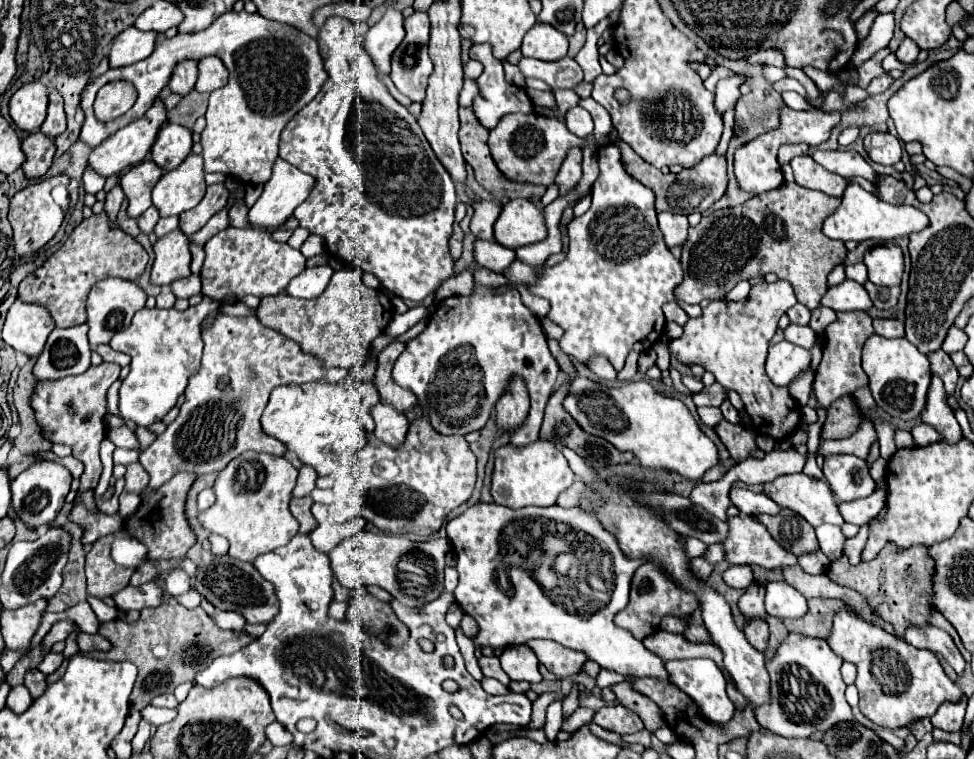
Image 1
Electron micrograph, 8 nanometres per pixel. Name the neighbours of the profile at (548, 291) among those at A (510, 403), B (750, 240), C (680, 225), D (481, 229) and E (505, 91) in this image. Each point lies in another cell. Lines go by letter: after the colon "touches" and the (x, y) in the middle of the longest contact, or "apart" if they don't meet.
A: apart
B: touches (680, 282)
C: touches (661, 232)
D: apart
E: apart

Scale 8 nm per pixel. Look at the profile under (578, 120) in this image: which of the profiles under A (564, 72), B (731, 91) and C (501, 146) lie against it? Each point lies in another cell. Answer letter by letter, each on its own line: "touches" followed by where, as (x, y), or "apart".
A: apart
B: apart
C: touches (574, 133)

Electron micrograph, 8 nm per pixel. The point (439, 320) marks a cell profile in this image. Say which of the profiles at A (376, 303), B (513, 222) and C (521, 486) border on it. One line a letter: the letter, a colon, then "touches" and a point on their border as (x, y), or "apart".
A: apart
B: apart
C: touches (526, 443)

